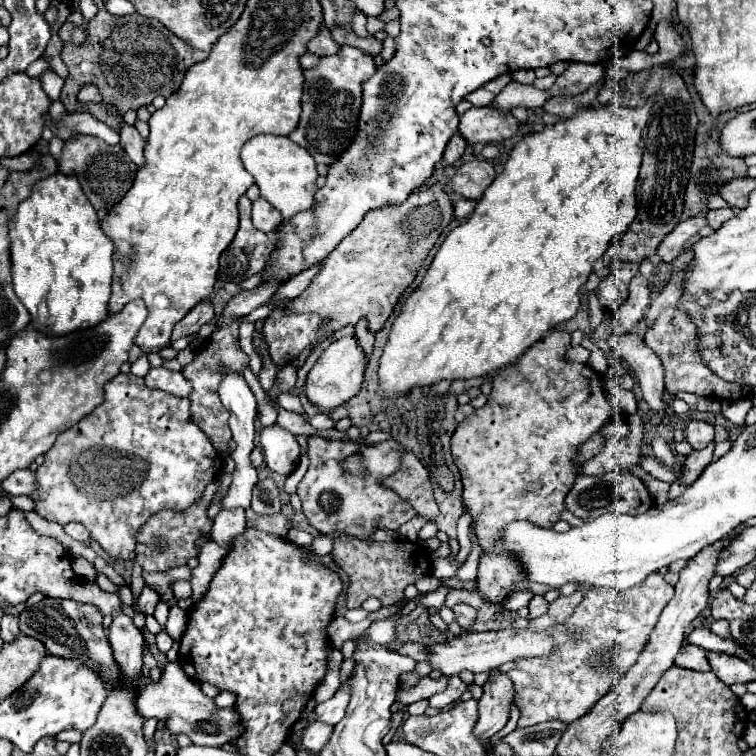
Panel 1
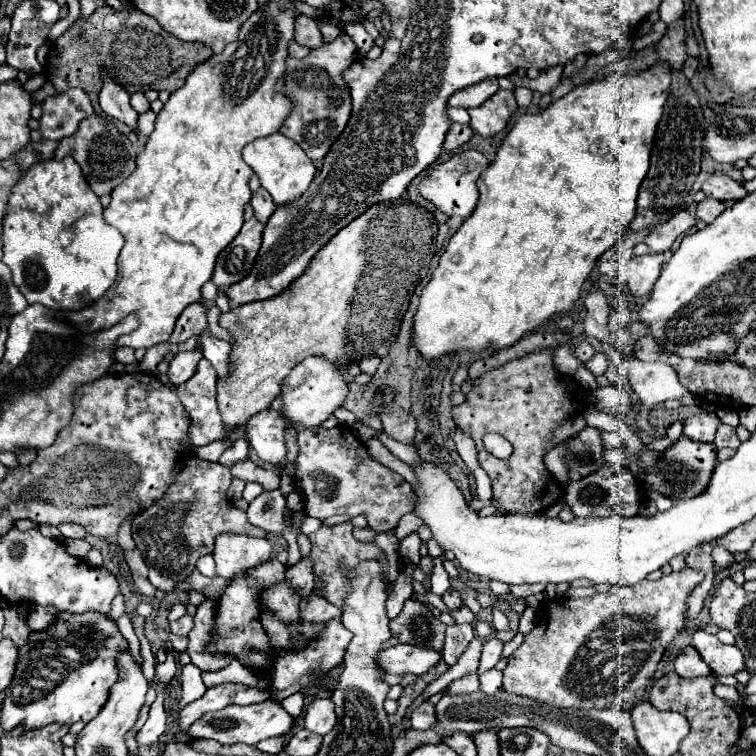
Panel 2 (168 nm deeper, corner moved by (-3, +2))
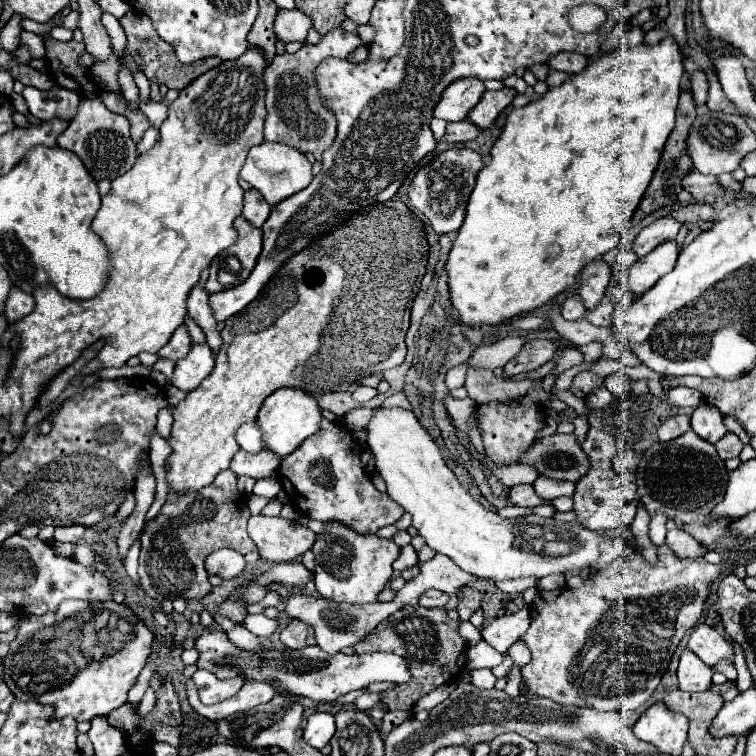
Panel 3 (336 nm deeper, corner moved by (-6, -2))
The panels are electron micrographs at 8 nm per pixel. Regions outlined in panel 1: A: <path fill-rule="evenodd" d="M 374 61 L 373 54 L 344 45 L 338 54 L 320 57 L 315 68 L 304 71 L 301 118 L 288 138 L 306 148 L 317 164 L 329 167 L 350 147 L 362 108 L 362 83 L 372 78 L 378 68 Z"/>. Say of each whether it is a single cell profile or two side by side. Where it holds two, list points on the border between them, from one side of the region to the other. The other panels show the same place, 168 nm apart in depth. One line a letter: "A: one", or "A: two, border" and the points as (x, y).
A: one

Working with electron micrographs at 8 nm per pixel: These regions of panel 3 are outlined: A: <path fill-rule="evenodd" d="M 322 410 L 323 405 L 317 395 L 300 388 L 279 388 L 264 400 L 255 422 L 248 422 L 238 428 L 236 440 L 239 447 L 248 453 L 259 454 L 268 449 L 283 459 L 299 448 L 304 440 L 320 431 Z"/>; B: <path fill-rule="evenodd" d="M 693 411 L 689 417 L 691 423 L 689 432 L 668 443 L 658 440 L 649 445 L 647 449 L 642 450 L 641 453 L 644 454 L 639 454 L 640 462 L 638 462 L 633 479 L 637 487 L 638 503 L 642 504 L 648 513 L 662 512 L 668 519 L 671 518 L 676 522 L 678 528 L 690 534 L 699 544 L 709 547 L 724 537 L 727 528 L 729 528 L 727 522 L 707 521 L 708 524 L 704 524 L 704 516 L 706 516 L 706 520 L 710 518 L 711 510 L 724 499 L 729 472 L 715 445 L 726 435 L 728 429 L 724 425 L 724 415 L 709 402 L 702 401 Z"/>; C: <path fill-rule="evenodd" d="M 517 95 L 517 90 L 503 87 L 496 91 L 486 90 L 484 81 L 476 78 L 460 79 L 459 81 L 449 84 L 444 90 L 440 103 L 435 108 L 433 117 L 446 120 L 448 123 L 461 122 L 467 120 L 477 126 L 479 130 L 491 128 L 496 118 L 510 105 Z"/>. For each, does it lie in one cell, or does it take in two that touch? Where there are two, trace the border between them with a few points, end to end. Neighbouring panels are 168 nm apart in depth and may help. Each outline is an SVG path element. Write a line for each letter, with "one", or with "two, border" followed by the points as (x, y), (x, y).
A: two, border (257, 421), (263, 433), (266, 449)
B: two, border (690, 429), (702, 438), (714, 445)
C: two, border (486, 90), (467, 114), (467, 119)

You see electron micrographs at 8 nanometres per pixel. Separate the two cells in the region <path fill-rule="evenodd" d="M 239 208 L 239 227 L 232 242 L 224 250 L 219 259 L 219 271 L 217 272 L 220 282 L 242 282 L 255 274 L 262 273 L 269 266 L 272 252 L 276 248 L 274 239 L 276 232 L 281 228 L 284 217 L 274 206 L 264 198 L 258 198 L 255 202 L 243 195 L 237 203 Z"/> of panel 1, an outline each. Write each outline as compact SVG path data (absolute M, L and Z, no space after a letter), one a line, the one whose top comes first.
M248 196L239 198L237 208L239 208L239 227L232 242L224 250L219 259L219 271L217 272L220 282L242 282L255 274L262 273L269 266L272 252L276 248L276 241L265 232L257 230L251 220L253 202Z
M260 197L252 204L251 220L257 230L274 238L284 222L284 217L274 206Z

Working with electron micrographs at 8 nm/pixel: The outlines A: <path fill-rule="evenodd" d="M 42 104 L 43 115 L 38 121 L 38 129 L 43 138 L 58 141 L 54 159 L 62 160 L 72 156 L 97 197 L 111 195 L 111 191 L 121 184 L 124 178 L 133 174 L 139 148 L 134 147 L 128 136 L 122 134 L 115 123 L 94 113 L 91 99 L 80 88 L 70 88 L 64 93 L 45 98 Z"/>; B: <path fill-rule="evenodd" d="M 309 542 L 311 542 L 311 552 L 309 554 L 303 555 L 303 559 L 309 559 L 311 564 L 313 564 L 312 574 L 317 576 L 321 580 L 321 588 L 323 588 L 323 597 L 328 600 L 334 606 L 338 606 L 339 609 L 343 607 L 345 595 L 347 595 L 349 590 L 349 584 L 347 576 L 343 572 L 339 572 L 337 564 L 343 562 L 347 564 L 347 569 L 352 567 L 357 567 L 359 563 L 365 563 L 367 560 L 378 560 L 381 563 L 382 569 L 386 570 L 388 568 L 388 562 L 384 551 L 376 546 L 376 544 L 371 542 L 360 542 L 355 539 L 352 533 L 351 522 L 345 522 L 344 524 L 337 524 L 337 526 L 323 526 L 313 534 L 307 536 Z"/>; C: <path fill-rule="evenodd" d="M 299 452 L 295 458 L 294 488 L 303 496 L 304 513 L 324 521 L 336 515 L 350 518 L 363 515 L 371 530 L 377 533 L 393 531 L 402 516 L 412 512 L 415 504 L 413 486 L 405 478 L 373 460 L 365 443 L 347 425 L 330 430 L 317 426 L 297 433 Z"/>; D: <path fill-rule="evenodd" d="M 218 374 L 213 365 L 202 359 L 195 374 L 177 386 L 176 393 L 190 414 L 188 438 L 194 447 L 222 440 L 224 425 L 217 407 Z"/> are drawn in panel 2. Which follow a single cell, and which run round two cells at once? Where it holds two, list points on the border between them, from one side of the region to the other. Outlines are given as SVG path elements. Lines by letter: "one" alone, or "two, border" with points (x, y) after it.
A: two, border (94, 113), (84, 118), (74, 132), (58, 141)
B: one
C: one
D: one

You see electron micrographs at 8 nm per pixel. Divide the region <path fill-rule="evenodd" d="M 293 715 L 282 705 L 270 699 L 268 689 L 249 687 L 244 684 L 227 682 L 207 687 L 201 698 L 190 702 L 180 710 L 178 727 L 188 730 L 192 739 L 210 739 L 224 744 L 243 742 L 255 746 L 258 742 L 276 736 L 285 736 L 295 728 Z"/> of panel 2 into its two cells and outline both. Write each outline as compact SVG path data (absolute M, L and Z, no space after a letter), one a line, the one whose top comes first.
M227 682L207 687L201 698L190 702L180 710L178 727L188 730L193 722L209 712L226 709L229 705L258 704L270 699L268 689L249 687L244 684Z
M268 699L265 702L248 705L229 705L221 709L203 715L188 727L188 733L192 739L210 739L224 744L237 744L243 742L249 746L255 746L258 742L276 736L285 736L292 733L295 728L293 715L288 714L282 705L275 700Z

